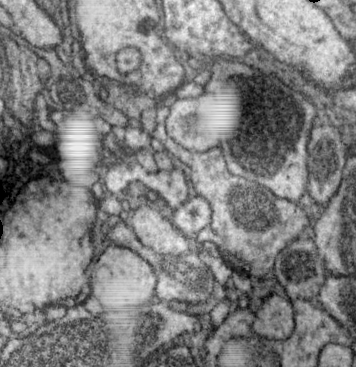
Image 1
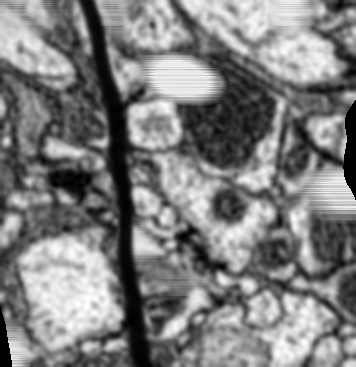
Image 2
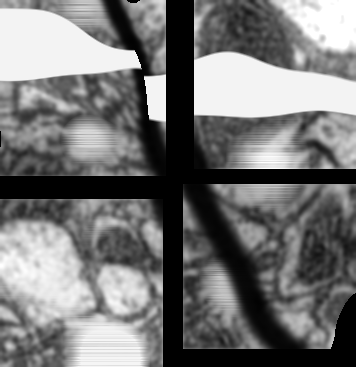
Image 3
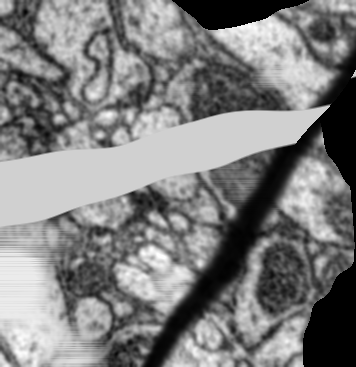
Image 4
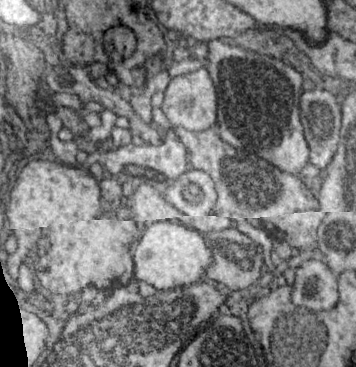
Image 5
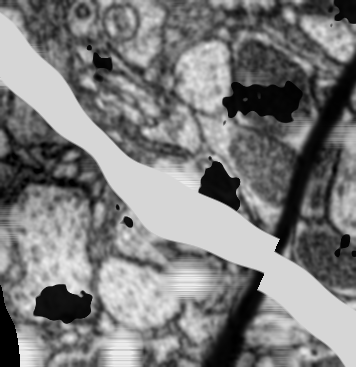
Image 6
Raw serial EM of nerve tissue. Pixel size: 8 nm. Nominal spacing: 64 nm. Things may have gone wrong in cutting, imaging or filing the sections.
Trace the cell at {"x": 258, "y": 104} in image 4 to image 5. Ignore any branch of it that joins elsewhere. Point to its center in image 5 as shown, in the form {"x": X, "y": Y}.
{"x": 258, "y": 98}

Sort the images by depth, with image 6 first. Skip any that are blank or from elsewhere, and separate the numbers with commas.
6, 5, 1, 2, 3, 4

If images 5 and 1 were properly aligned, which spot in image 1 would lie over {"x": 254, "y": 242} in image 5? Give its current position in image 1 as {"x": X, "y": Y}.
{"x": 211, "y": 268}

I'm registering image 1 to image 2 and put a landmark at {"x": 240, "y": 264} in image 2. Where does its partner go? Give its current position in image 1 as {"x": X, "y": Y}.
{"x": 262, "y": 270}

